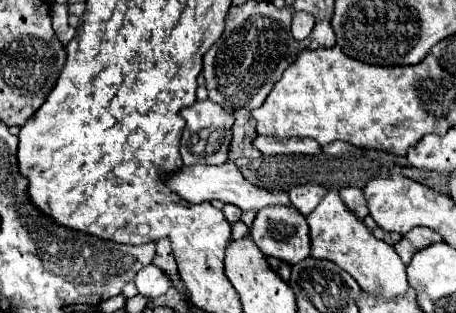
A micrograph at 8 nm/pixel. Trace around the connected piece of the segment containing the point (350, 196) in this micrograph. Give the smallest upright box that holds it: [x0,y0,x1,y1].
[340,187,368,219]

